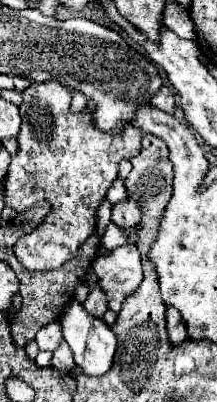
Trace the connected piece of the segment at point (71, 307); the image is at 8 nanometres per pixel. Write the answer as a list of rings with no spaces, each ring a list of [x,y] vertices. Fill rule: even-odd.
[[[73,299],[73,301],[69,301],[65,305],[63,317],[61,317],[61,327],[63,327],[65,341],[67,341],[67,345],[73,351],[75,365],[81,367],[83,373],[97,377],[97,375],[103,375],[103,373],[107,373],[111,369],[115,347],[117,347],[117,339],[115,339],[115,333],[105,325],[103,319],[89,315],[87,309],[83,307],[83,303]]]

